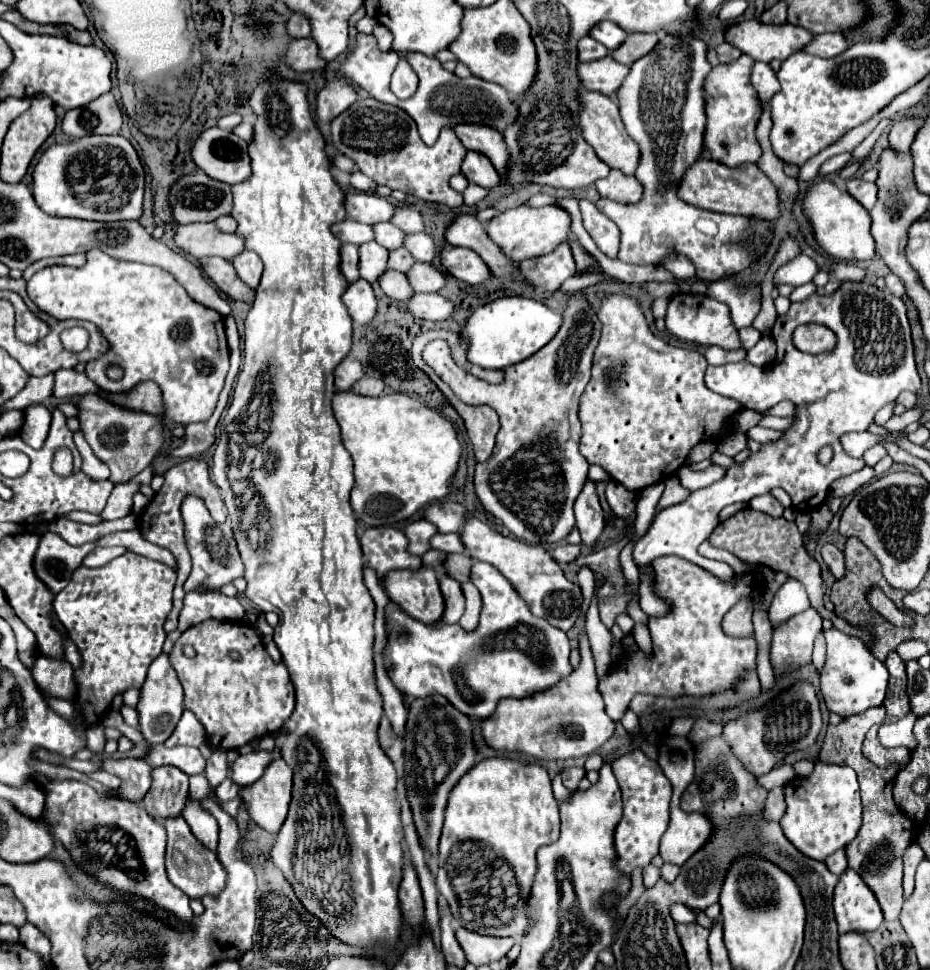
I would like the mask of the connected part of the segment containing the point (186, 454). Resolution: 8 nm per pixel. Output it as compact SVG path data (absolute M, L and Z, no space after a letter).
M227 384L221 398L219 398L219 404L215 408L215 414L207 420L207 422L197 422L197 424L191 424L187 426L187 434L185 434L185 440L181 446L177 446L169 458L171 460L187 460L187 458L197 458L201 456L205 450L209 450L215 442L215 428L217 428L217 422L219 422L219 416L221 412L225 410L227 406L227 400L229 400L229 392L231 392L231 386Z

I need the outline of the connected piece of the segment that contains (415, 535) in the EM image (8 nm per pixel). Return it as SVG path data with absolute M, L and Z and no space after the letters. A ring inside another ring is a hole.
M413 520L403 528L405 536L409 538L409 546L407 552L413 552L415 556L421 556L429 550L429 538L437 532L433 524L429 524L427 520Z

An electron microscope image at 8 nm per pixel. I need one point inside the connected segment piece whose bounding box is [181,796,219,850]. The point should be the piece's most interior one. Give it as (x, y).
(204, 828)

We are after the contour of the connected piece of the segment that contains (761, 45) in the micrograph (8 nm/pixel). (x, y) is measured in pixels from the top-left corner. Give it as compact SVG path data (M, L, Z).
M757 20L733 24L725 32L725 40L729 44L761 62L771 62L773 58L787 60L793 52L799 52L811 38L813 34L801 26L775 26Z

